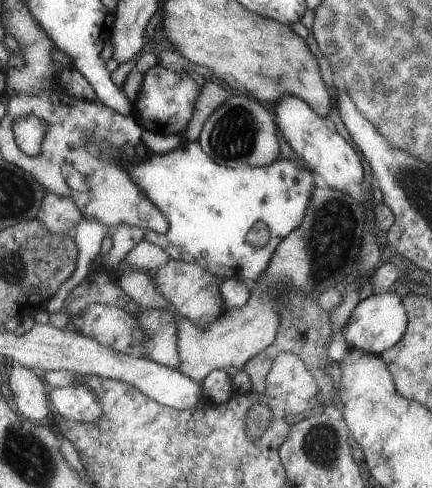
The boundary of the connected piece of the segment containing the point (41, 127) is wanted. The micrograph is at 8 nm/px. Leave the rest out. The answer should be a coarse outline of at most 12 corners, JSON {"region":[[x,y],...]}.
{"region":[[29,114],[16,125],[22,151],[39,156],[49,123]]}

